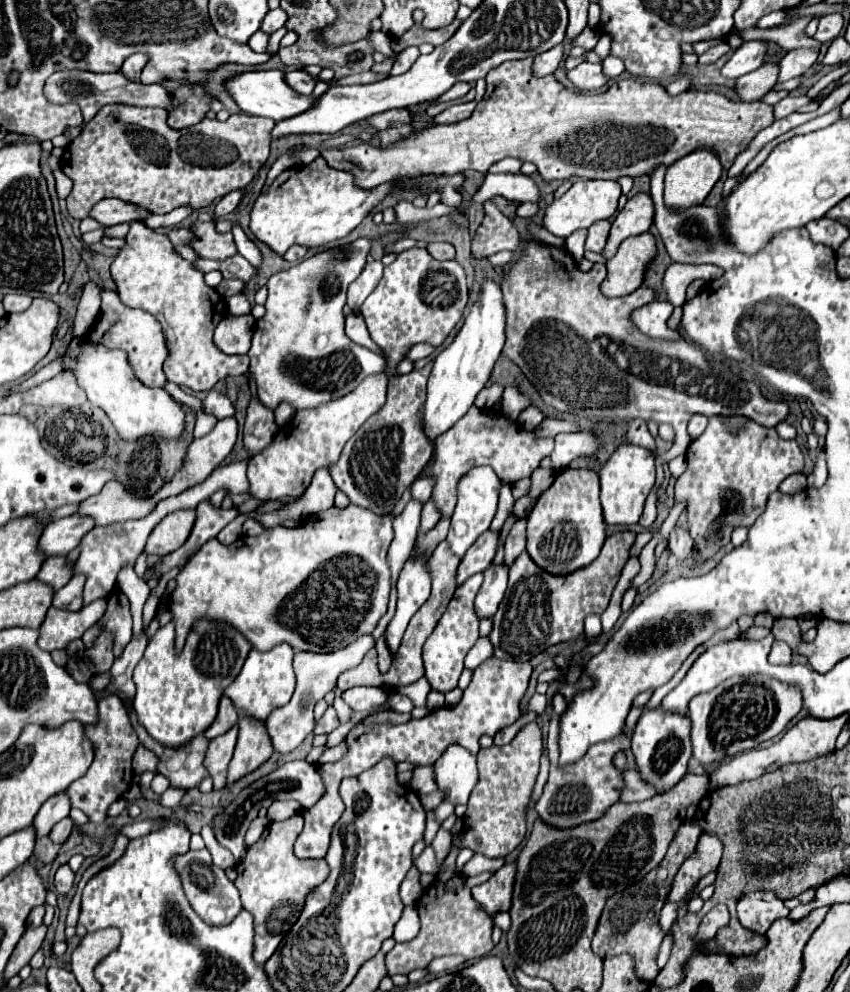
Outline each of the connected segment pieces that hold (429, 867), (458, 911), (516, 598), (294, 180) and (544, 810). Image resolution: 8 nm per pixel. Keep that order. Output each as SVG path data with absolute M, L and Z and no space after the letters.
M426 847L424 851L422 851L422 855L414 861L416 863L416 867L420 869L420 873L432 873L432 875L436 875L438 873L438 863L436 863L436 859L434 859L434 851L432 851L432 847Z
M462 849L456 859L458 873L446 885L442 885L442 889L438 889L438 897L434 901L426 901L426 905L418 907L420 923L422 923L420 935L416 935L412 941L398 943L398 947L386 953L388 975L396 975L396 973L408 975L414 969L424 969L434 957L442 957L442 955L462 955L466 959L478 959L490 953L490 949L494 947L490 937L494 923L486 921L486 915L478 907L478 903L472 903L470 889L462 885L464 877L460 875L462 865L473 856L472 850Z
M632 531L614 533L606 539L600 555L588 567L580 567L568 575L544 571L534 563L528 551L522 551L510 567L506 597L494 615L494 627L490 631L494 657L508 661L530 661L550 645L580 637L584 633L584 619L588 615L600 615L608 607L622 567L630 559L634 539L636 533Z
M322 157L310 165L296 165L276 177L268 193L260 195L250 213L250 229L256 239L264 241L278 255L284 255L292 245L316 247L346 237L362 219L380 205L398 187L382 183L374 189L356 185L350 171L332 169Z
M552 717L550 731L548 731L550 777L548 777L548 783L544 785L544 793L542 793L540 801L536 803L536 811L542 819L546 819L554 827L574 827L578 823L598 819L598 815L602 815L602 811L606 811L606 807L610 807L618 801L618 787L622 787L622 777L620 777L620 771L614 769L612 757L616 751L630 749L631 746L631 736L626 735L625 725L622 730L616 741L598 743L598 745L590 747L586 757L582 757L578 763L558 771L558 767L554 767L554 759L558 759L558 745L556 745L558 719Z

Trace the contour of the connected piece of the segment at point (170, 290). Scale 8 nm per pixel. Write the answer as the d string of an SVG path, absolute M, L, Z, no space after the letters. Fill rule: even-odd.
M130 221L126 241L128 247L112 263L112 277L126 307L148 311L160 321L170 351L164 363L166 377L176 385L208 391L228 375L246 375L248 355L226 355L214 343L214 329L226 317L226 303L214 287L204 283L204 273L180 257L166 235L148 229L142 221Z

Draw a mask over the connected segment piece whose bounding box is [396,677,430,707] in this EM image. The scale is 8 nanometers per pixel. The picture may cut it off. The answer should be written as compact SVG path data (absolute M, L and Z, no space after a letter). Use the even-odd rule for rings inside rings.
M422 677L422 679L406 685L406 687L398 687L396 691L404 693L406 697L410 697L412 703L414 703L414 707L426 707L426 697L428 697L428 693L430 693L430 685L428 685L428 681Z

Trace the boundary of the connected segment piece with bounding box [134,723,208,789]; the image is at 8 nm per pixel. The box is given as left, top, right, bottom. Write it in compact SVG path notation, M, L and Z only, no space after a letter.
M136 723L134 727L140 737L140 743L160 757L158 773L166 775L174 787L182 787L182 789L198 787L200 781L208 775L208 769L204 765L208 739L204 735L198 735L198 739L192 739L190 743L186 743L186 747L170 749L154 743L154 739L146 735L146 729L142 725Z

